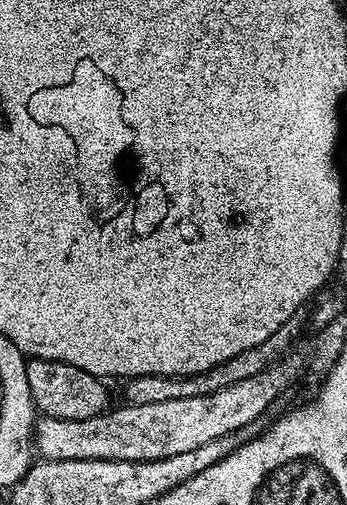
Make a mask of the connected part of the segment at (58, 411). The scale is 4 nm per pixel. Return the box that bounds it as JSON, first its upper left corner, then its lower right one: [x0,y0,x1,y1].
[25,358,112,421]

